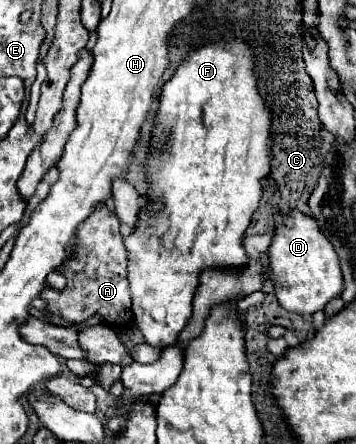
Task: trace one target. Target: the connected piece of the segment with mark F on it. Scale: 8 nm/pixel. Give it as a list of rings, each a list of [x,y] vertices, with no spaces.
[[[224,41],[204,45],[202,49],[192,51],[186,61],[176,69],[174,77],[162,87],[160,95],[160,109],[156,113],[156,123],[154,123],[154,133],[150,141],[150,159],[148,159],[148,177],[150,177],[150,189],[146,195],[146,201],[142,205],[140,219],[136,223],[136,229],[132,235],[124,241],[128,253],[132,255],[134,261],[128,261],[128,281],[130,281],[130,291],[132,291],[132,315],[136,325],[146,337],[146,343],[152,347],[168,347],[176,341],[178,333],[184,329],[190,313],[192,313],[192,297],[198,287],[198,275],[204,269],[210,267],[240,267],[246,265],[248,257],[242,247],[242,235],[246,227],[250,225],[250,217],[256,211],[260,197],[262,197],[262,185],[260,179],[268,175],[270,171],[270,111],[264,105],[262,97],[256,91],[256,75],[254,75],[254,61],[250,49],[240,43],[240,41],[230,41],[230,49],[224,49]]]

